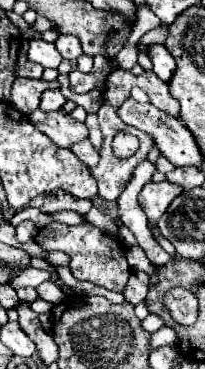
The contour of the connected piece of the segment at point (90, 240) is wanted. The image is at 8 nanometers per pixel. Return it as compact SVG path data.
M50 223L42 227L36 235L36 243L54 251L64 251L70 255L70 271L80 281L90 281L94 285L100 285L110 291L124 291L128 277L132 275L132 269L126 261L126 247L118 237L110 237L98 227L84 223L84 225L64 225L64 223Z

